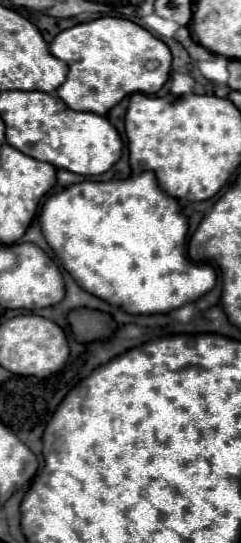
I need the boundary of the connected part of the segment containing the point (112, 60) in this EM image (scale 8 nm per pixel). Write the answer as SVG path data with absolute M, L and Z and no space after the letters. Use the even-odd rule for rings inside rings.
M96 18L62 30L50 44L52 56L68 64L66 82L56 94L72 108L108 114L124 96L134 92L156 94L170 76L170 48L146 28L126 18Z

